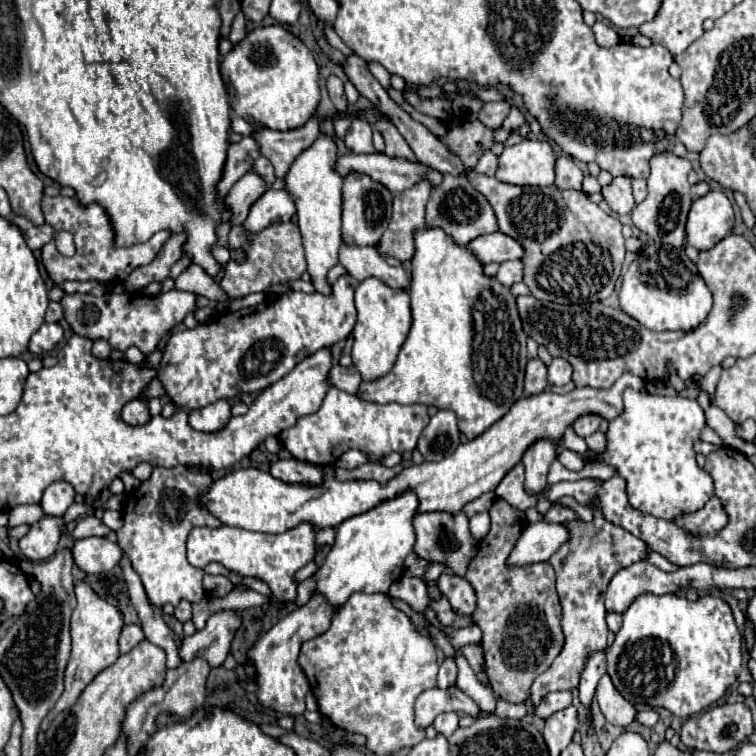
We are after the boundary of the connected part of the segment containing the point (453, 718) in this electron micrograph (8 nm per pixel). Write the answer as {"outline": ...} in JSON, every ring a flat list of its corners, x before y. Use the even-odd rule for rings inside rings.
{"outline":[[441,713,441,715,437,715,437,717,435,717,433,727,435,727,435,731,437,731,437,733,443,733,445,737,449,737,449,735,451,735,451,733,455,733,455,729,459,727,459,725,457,725,457,721,459,721,457,713]]}

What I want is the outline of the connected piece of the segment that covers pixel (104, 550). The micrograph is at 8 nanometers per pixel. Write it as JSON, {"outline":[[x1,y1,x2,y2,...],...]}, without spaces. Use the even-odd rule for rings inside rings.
{"outline":[[87,537,77,539,71,547,73,559,85,573,103,573,111,571,115,565,119,565,123,557,123,549,119,547,113,537]]}

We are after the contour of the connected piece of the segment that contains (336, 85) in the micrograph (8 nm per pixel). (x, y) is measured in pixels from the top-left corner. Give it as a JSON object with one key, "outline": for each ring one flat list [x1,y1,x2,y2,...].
{"outline":[[329,75,327,91,329,91,329,97,331,97,333,105,339,111,345,111,347,109,347,99,345,99,345,93,343,93,343,81,337,75]]}

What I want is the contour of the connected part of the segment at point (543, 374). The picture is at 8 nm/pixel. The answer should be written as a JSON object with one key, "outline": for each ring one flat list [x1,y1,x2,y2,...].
{"outline":[[531,359,525,369,525,397,543,393,547,389,547,367,539,359]]}

